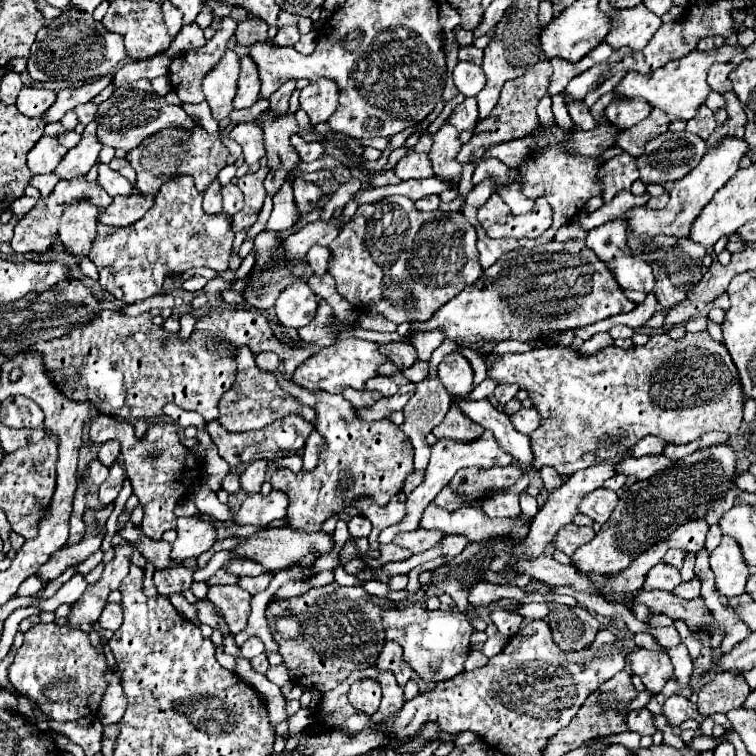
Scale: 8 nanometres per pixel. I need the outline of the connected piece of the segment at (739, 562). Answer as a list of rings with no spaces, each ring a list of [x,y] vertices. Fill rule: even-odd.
[[[722,537],[722,543],[710,553],[710,569],[714,571],[716,589],[726,595],[742,595],[750,569],[742,559],[740,545],[732,537]]]

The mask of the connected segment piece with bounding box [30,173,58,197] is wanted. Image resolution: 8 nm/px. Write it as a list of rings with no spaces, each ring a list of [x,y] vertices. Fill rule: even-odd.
[[[34,175],[32,179],[30,179],[30,185],[32,187],[36,187],[44,197],[48,195],[48,191],[52,191],[54,187],[56,187],[56,183],[58,183],[58,177],[56,175],[42,175],[42,177],[38,177],[38,175]]]

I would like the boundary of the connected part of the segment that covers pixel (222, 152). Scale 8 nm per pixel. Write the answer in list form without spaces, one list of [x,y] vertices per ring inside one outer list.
[[[202,127],[172,129],[172,135],[168,129],[144,139],[136,149],[128,151],[126,159],[130,161],[130,165],[138,175],[136,189],[144,195],[156,195],[160,185],[170,181],[172,175],[192,175],[196,181],[196,189],[202,193],[208,187],[208,183],[216,179],[220,169],[226,167],[228,149],[224,147],[218,135],[206,133]]]

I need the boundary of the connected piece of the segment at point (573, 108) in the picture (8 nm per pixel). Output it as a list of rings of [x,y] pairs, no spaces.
[[[570,101],[568,103],[568,113],[570,113],[574,125],[578,125],[582,131],[592,131],[596,127],[590,109],[582,101]]]

